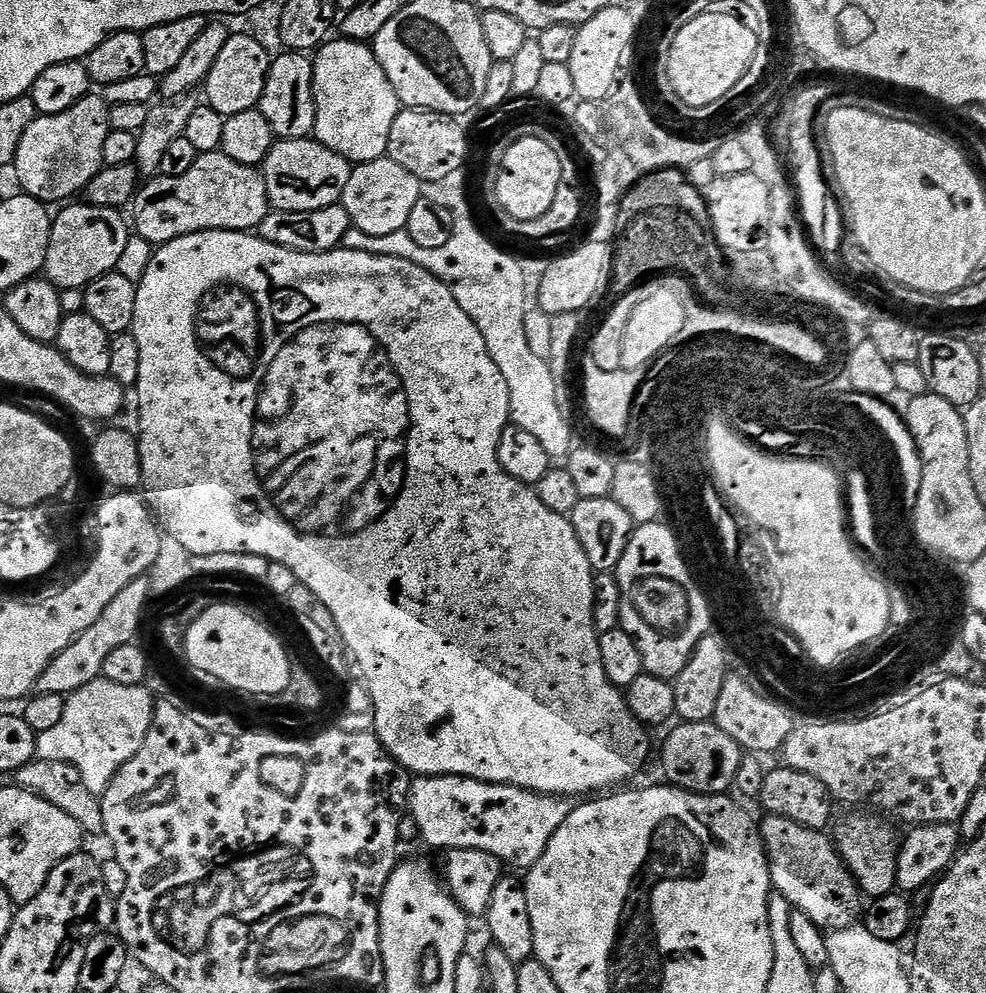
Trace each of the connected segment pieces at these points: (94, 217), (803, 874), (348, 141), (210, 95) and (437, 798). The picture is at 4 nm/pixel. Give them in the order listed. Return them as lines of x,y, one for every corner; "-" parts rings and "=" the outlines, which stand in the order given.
87,202
69,203
60,213
55,213
46,233
43,275
57,289
83,289
94,278
113,271
119,260
122,245
120,231
126,224
120,221
121,213
115,208
99,208
=
765,815
763,819
758,827
768,855
773,889
822,930
837,932
853,927
862,908
862,893
840,859
835,843
829,837
827,840
823,831
790,822
790,818
=
332,38
315,49
311,62
312,105
316,115
314,139
322,146
343,156
353,165
381,159
388,150
390,126
394,122
396,113
401,111
402,105
396,99
396,92
390,86
390,82
384,77
384,71
380,69
380,64
376,61
376,53
367,43
359,40
=
229,35
228,41
218,50
202,85
202,93
208,99
205,100
207,107
225,118
253,111
260,101
264,77
268,75
270,60
264,57
264,50
265,45
252,36
=
421,776
413,779
410,784
410,791
407,793
408,808
412,811
412,820
416,823
416,828
420,831
420,836
432,848
444,848
443,850
451,850
454,848
473,848
474,850
482,850
486,854
490,854
494,858
500,860
501,865
508,866
513,864
516,868
527,870
533,864
538,862
538,858
542,858
542,854
546,850
546,846
550,842
552,835
558,830
558,826
562,826
562,822
571,814
574,807
573,801
568,798
559,796
544,796
541,792
531,792
525,788
515,788
509,784
491,784
490,782
482,782
474,778
466,778
465,776

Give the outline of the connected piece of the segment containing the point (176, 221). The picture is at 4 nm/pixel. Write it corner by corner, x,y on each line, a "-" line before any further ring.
219,150
199,153
194,164
190,166
190,170
186,170
184,174
178,174
177,176
157,175
155,179
150,181
149,184
141,183
136,191
132,193
130,201
130,209
132,208
132,224
130,220
131,231
144,239
146,243
153,246
159,246
170,242
174,238
182,238
186,234
194,234
195,232
246,232
254,230
259,227
262,218
266,218
266,214
270,211
268,196
264,192
264,181
261,173
253,165
234,162
234,158
230,158
225,152

